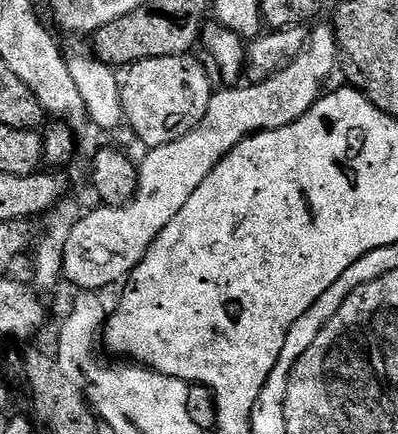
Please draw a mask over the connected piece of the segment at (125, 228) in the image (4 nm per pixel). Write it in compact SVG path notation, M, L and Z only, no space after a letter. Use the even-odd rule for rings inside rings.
M330 24L318 25L314 26L315 30L313 28L310 30L307 48L301 55L297 55L297 59L293 59L289 67L285 67L285 71L273 75L260 85L247 83L244 84L244 89L223 87L227 89L221 90L220 93L219 90L212 92L209 99L209 111L205 111L205 119L201 119L201 123L197 123L197 127L193 127L189 135L173 143L165 143L156 149L147 149L144 152L143 162L140 160L137 165L139 182L135 196L123 206L98 207L99 209L93 210L92 213L84 212L80 216L69 235L69 243L65 243L65 259L63 260L63 276L68 282L71 280L76 285L76 290L103 291L99 289L107 289L110 285L117 284L118 286L126 282L129 274L141 263L141 259L145 259L157 235L161 235L161 231L169 227L173 215L177 215L177 211L181 211L181 207L189 203L189 195L193 195L193 191L197 191L197 187L205 183L209 171L213 171L213 167L217 167L217 163L221 163L221 159L227 157L229 151L237 147L237 143L241 143L246 137L253 136L254 133L285 127L301 119L301 115L305 115L315 106L315 102L324 92L323 84L330 79L331 72L336 72L339 55L334 28Z

